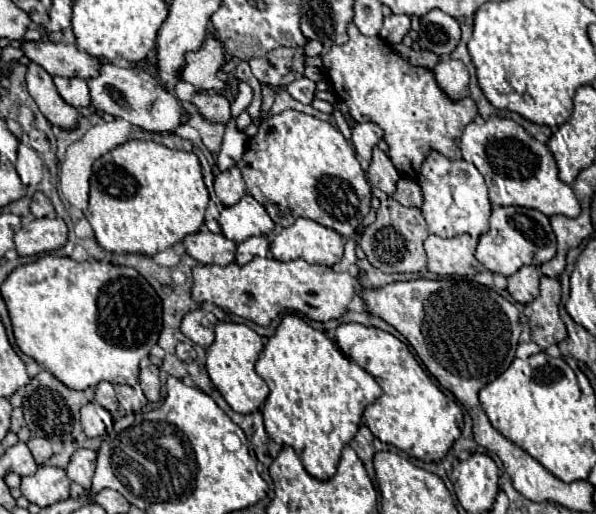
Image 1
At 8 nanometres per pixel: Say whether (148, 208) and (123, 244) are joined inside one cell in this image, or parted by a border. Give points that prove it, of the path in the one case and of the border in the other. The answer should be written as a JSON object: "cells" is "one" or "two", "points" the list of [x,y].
{"cells":"one","points":[[140,225]]}

